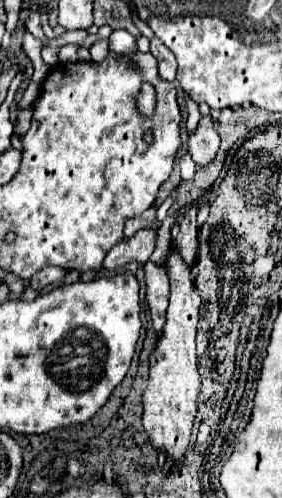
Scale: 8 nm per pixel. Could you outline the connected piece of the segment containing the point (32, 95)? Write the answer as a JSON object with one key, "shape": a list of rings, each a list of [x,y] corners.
{"shape":[[[30,80],[30,84],[28,84],[28,88],[24,90],[24,94],[22,94],[22,100],[18,102],[18,114],[20,112],[24,112],[28,106],[32,106],[32,102],[36,100],[36,96],[38,96],[38,88],[40,88],[40,84],[38,82],[34,82],[34,80]]]}

